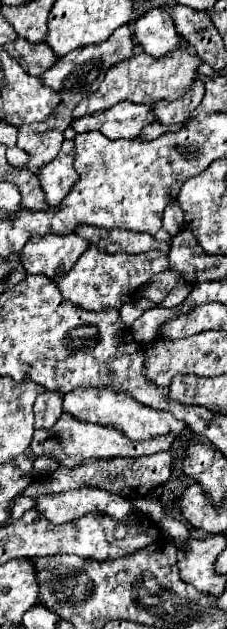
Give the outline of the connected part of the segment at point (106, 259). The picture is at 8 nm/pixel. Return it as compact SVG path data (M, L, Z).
M89 246L85 250L85 254L81 254L81 258L75 262L73 270L69 270L71 274L65 274L65 278L59 278L55 284L61 290L63 298L85 308L91 312L99 312L99 310L119 310L123 306L123 296L125 296L125 304L131 302L131 294L137 290L137 286L141 286L141 282L147 282L147 278L151 278L153 274L159 274L161 270L165 270L165 266L169 266L167 258L161 258L161 254L105 254L101 250L97 250L97 246Z

